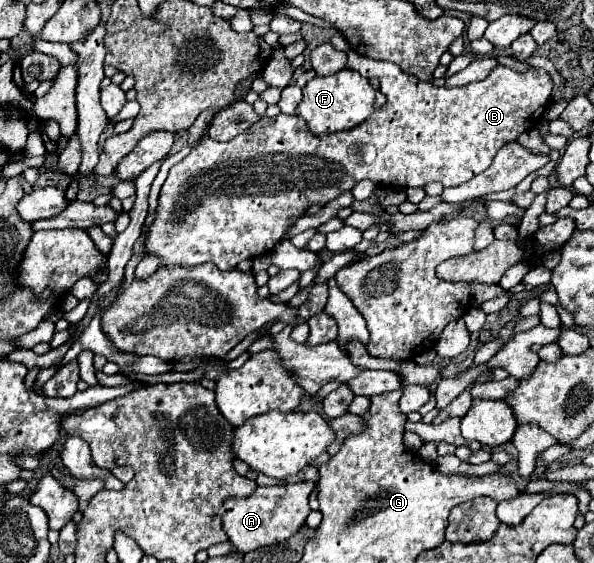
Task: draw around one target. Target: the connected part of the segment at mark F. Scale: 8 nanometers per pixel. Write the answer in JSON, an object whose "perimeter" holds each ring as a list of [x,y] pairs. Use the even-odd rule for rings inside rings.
{"perimeter":[[[343,69],[335,75],[311,79],[303,87],[303,101],[297,107],[297,115],[307,121],[311,131],[321,135],[321,133],[353,129],[355,125],[363,123],[367,119],[367,115],[377,111],[383,103],[385,103],[385,95],[379,89],[373,89],[369,79],[361,77],[357,71]],[[375,101],[377,101],[377,107],[375,107]]]}

